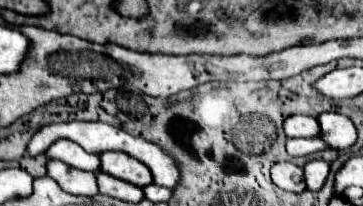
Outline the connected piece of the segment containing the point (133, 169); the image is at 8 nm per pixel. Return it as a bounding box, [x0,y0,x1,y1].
[99,152,153,186]

